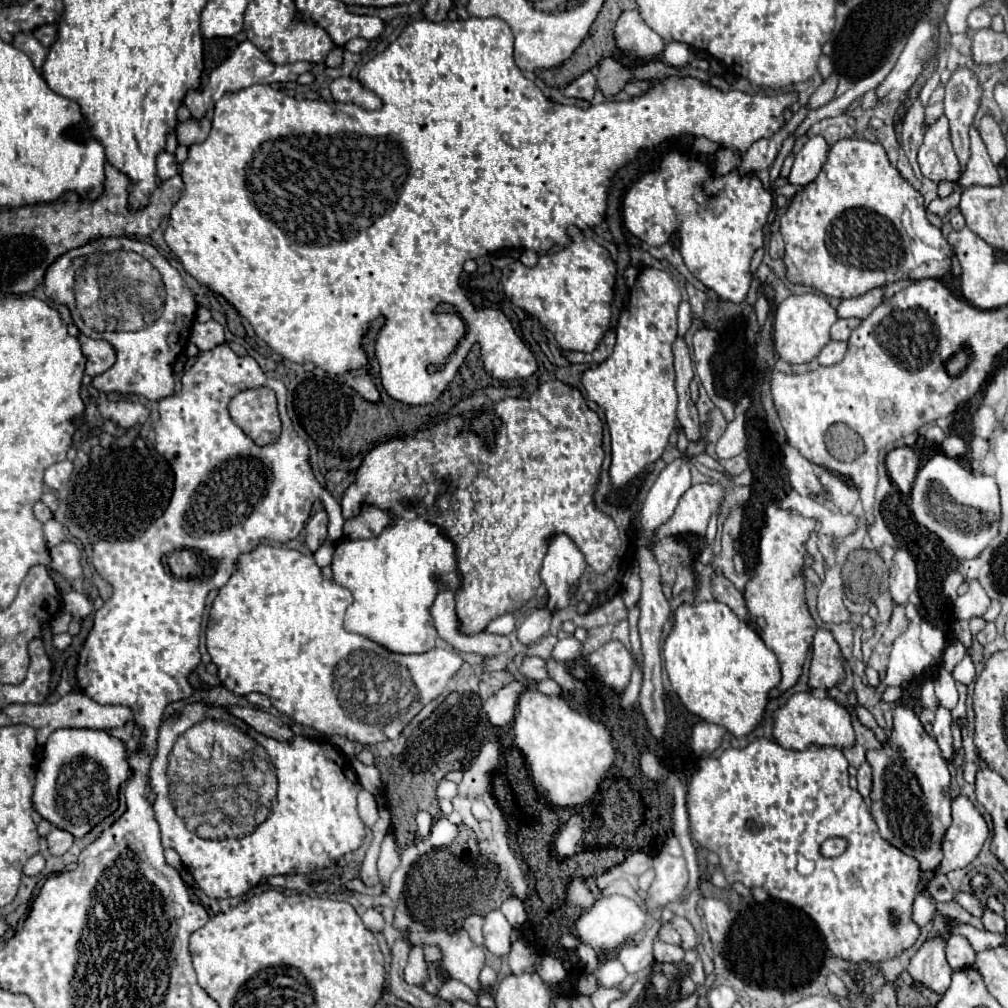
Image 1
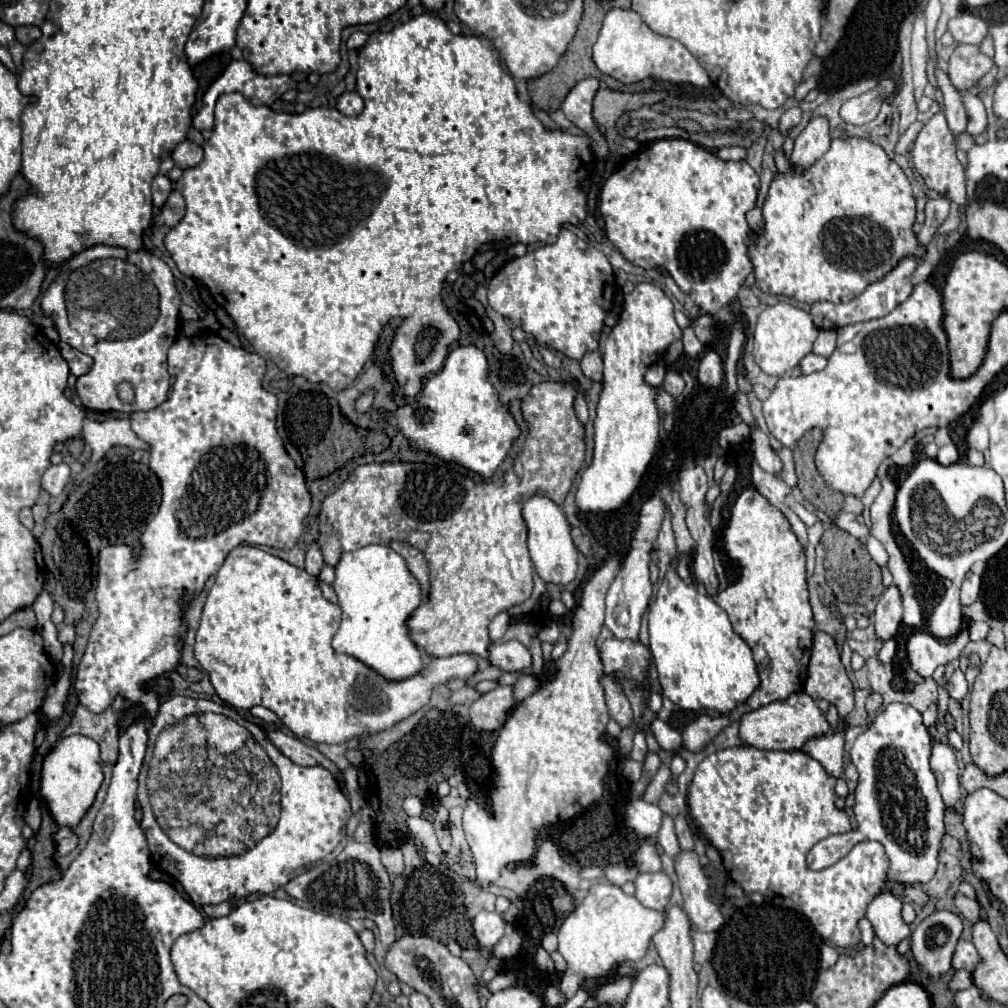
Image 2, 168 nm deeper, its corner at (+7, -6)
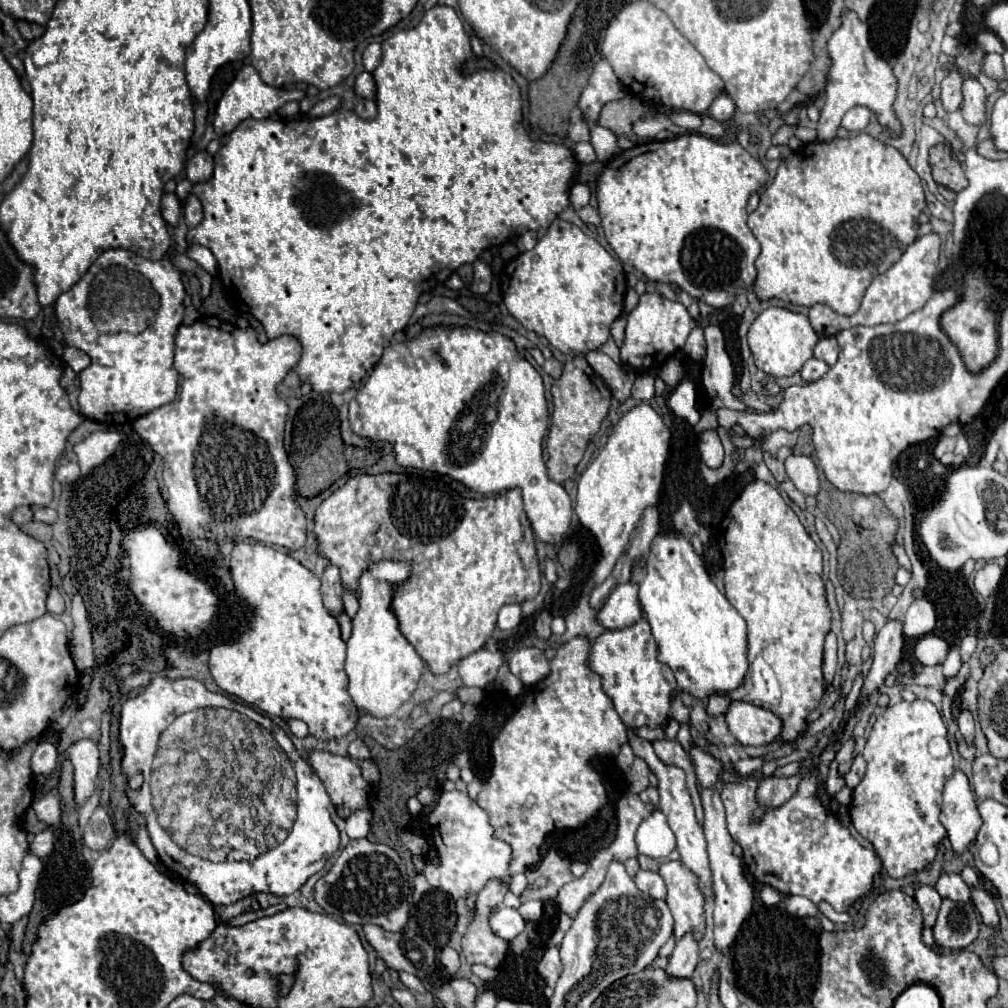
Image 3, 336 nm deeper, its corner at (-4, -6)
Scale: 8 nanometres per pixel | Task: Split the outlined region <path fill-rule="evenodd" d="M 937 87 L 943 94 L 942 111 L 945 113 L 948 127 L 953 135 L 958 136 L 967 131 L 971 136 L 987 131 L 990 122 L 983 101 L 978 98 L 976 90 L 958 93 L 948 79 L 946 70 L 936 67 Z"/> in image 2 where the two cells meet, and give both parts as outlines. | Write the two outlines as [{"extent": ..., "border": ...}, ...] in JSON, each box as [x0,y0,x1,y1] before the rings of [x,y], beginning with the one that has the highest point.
[{"extent":[935,67,967,136],"border":[[[936,67],[935,76],[937,87],[943,94],[942,111],[945,113],[948,127],[953,135],[958,136],[967,128],[966,111],[962,102],[963,95],[953,88],[946,70],[942,69],[940,72],[940,67]]]},{"extent":[962,90,990,136],"border":[[[976,90],[962,92],[962,102],[967,117],[966,131],[971,136],[980,135],[980,133],[987,131],[987,127],[990,125],[983,101],[976,94],[978,94]]]}]

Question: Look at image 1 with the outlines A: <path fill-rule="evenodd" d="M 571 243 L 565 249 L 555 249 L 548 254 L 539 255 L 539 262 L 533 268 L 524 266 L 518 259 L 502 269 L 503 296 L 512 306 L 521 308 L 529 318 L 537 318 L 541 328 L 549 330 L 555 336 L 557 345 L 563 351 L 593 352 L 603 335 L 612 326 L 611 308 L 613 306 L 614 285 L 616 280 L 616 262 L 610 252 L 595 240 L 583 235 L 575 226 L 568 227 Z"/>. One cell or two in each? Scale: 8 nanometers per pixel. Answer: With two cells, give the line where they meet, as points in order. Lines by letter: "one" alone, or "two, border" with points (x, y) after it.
A: one

